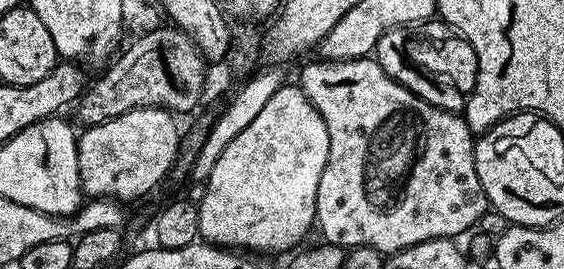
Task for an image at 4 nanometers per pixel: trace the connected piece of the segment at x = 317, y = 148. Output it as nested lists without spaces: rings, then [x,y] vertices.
[[[283,86],[270,98],[254,122],[222,150],[212,171],[207,173],[206,194],[198,203],[200,236],[213,246],[229,250],[291,253],[297,247],[295,244],[308,231],[313,231],[318,182],[322,170],[326,170],[329,154],[330,134],[320,112],[304,97],[303,88]]]

